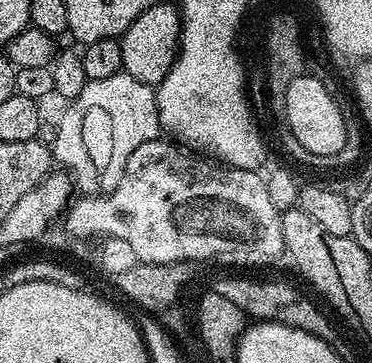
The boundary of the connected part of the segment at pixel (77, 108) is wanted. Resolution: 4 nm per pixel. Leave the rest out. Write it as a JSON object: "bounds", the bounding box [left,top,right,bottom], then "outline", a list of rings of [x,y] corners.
{"bounds":[53,72,161,196],"outline":[[[121,72],[109,79],[89,81],[57,122],[53,158],[70,173],[81,194],[109,196],[119,186],[124,167],[136,148],[161,134],[157,92]]]}

